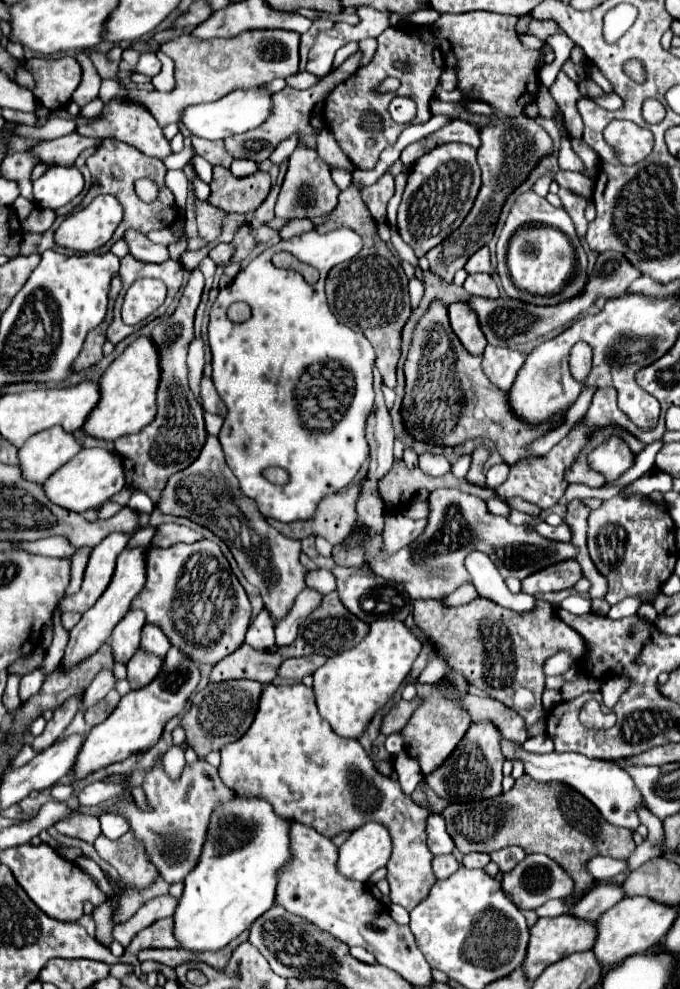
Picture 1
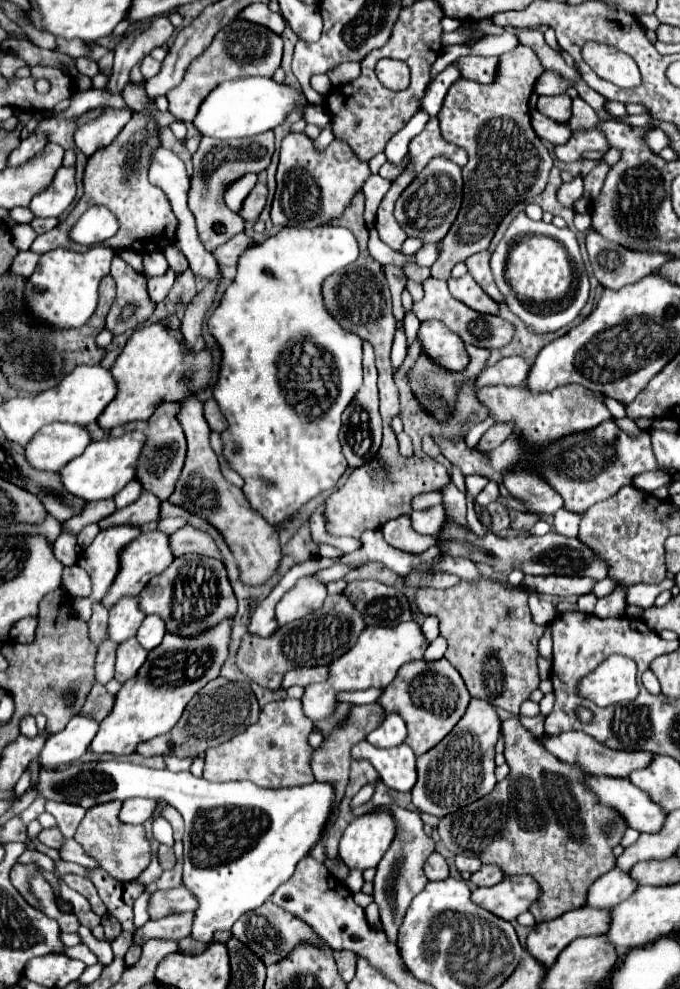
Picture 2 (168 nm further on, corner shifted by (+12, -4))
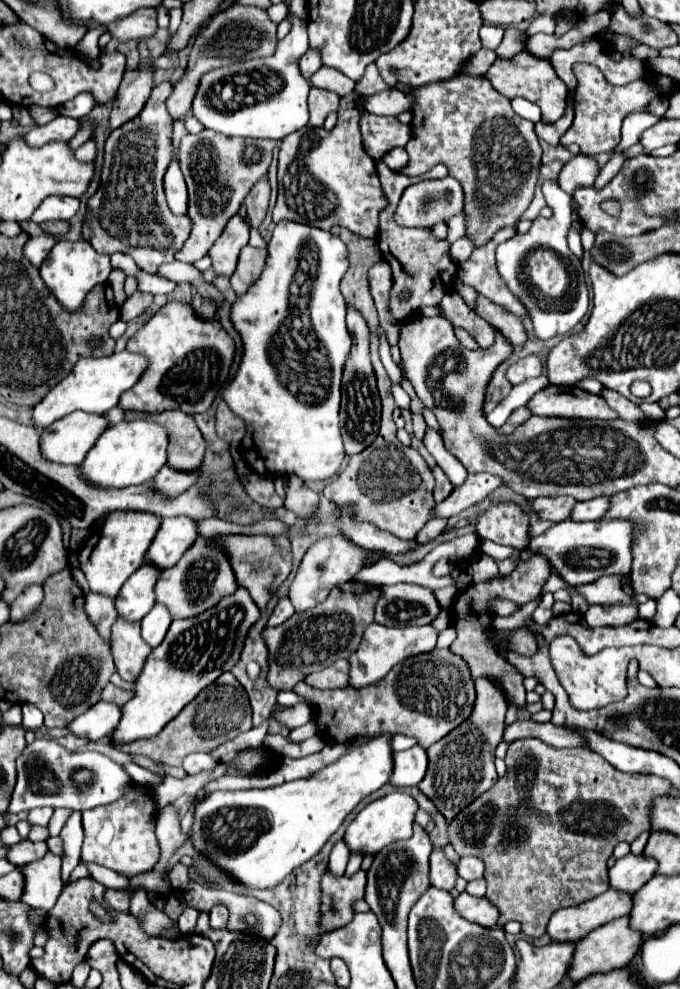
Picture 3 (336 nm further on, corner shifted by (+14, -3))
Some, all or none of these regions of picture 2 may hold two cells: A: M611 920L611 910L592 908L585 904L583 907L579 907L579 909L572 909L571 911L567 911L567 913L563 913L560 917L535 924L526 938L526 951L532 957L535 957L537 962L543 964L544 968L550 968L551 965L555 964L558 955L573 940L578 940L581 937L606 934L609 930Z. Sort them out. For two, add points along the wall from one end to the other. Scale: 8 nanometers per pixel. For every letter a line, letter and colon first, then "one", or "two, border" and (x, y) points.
A: one

